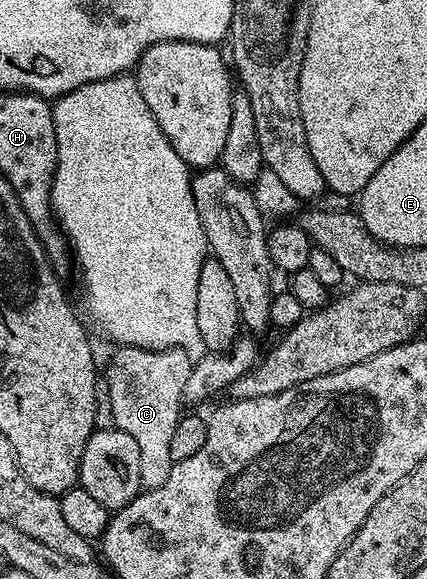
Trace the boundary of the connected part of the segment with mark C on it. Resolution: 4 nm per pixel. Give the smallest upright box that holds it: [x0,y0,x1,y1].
[104,346,192,488]

